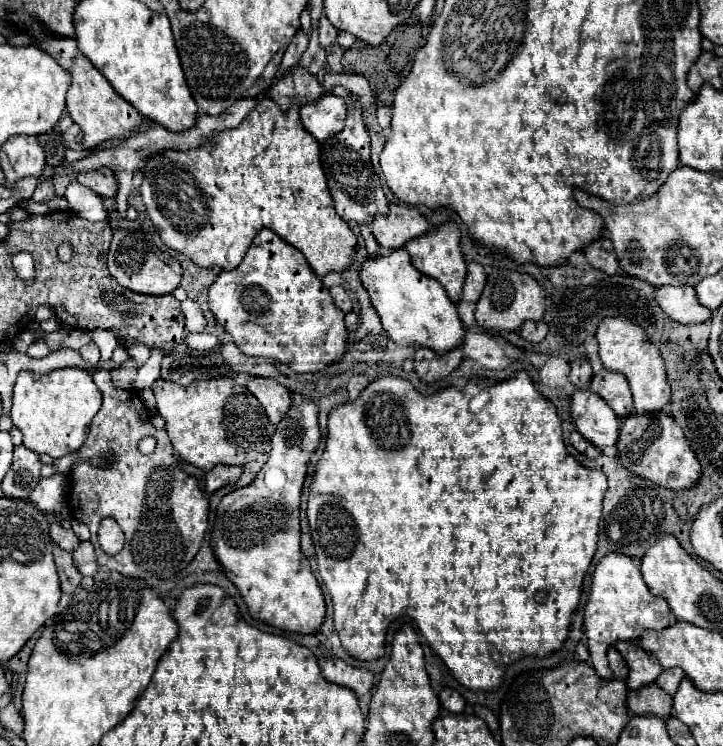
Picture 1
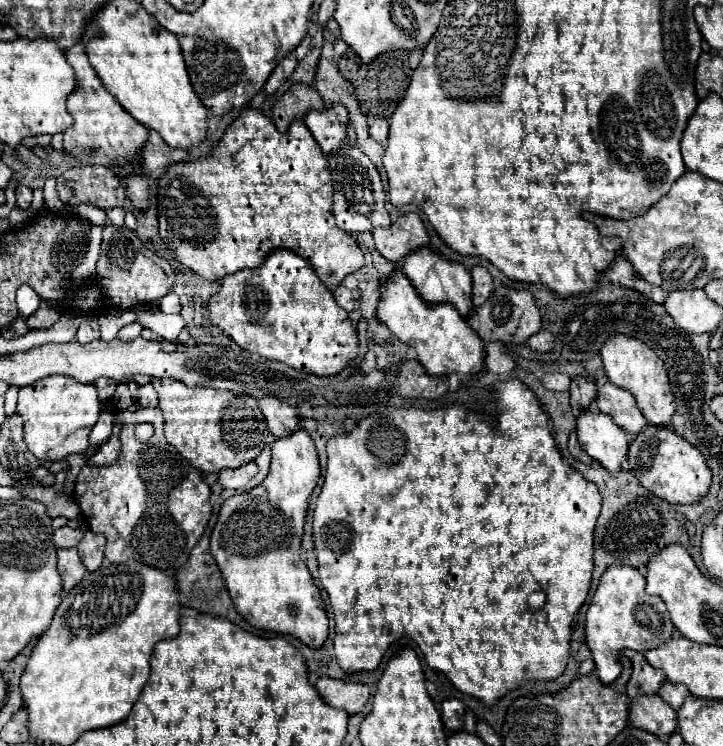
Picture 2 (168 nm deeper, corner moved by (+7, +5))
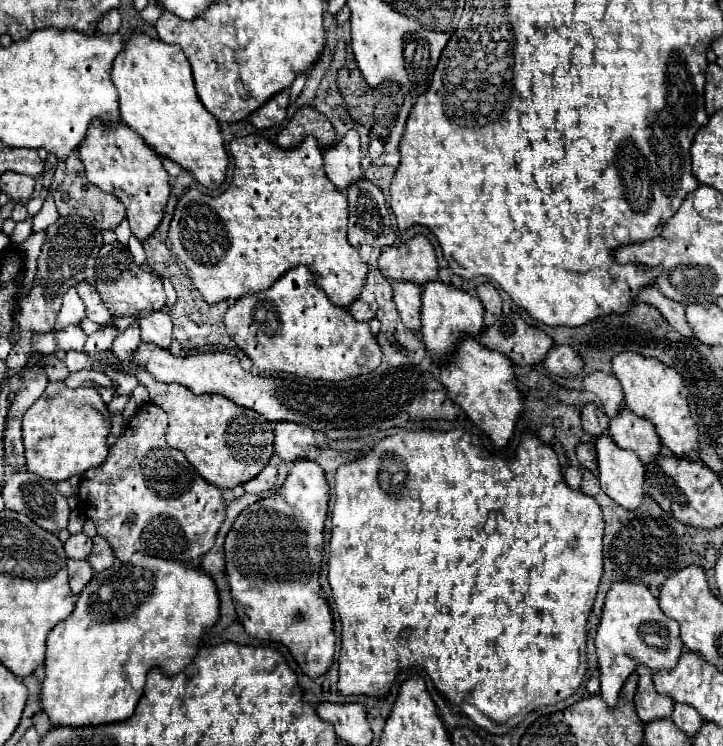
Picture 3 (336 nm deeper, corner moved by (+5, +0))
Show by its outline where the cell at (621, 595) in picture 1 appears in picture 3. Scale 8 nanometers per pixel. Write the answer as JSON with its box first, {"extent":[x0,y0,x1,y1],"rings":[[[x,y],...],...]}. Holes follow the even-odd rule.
{"extent":[595,581,683,707],"rings":[[[615,581],[607,591],[601,623],[595,635],[595,647],[601,671],[601,697],[609,707],[617,703],[625,679],[639,663],[645,663],[651,671],[673,669],[673,665],[679,661],[679,655],[683,653],[677,621],[669,619],[659,609],[655,595],[643,583],[629,581]]]}

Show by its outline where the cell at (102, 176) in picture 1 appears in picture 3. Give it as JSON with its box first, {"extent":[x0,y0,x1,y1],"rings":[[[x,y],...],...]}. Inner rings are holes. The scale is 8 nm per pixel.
{"extent":[55,185,125,229],"rings":[[[89,185],[79,199],[63,201],[59,197],[55,203],[59,215],[87,217],[97,229],[115,229],[121,223],[121,219],[125,219],[123,203],[111,193],[105,193],[95,185]]]}

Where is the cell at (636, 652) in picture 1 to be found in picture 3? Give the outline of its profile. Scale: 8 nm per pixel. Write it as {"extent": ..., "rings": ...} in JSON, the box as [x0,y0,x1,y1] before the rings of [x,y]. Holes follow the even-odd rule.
{"extent":[635,665,673,723],"rings":[[[639,665],[637,675],[639,675],[639,685],[637,685],[637,693],[635,693],[635,709],[637,709],[637,715],[641,717],[641,721],[649,723],[653,719],[671,717],[673,699],[669,695],[657,693],[653,689],[653,679],[651,679],[649,667]]]}

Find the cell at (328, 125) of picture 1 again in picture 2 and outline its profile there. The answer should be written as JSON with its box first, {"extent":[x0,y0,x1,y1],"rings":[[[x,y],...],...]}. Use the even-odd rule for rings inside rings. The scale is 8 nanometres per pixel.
{"extent":[303,104,349,156],"rings":[[[335,104],[321,112],[309,112],[303,122],[307,124],[313,138],[321,146],[323,154],[327,156],[331,152],[337,152],[347,140],[349,114],[347,108],[343,108],[341,104]]]}

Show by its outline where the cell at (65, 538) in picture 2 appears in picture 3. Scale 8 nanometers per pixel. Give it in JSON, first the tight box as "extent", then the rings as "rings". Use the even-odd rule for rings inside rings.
{"extent":[63,533,93,559],"rings":[[[77,533],[77,535],[71,535],[63,547],[65,547],[67,557],[71,557],[71,559],[85,559],[91,553],[91,545],[93,543],[91,543],[91,539],[87,535]]]}

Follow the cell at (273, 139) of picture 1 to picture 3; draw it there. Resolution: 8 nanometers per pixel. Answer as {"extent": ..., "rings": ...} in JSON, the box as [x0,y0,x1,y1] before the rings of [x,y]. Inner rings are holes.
{"extent":[167,135,367,307],"rings":[[[245,135],[245,137],[233,139],[229,143],[229,151],[231,151],[231,155],[235,159],[235,169],[237,169],[237,173],[233,173],[233,181],[231,181],[229,189],[223,195],[215,195],[215,197],[201,193],[197,187],[185,189],[185,193],[177,199],[175,213],[173,213],[173,219],[171,219],[171,225],[169,225],[167,247],[169,247],[171,255],[181,263],[183,273],[191,277],[193,285],[199,289],[199,293],[203,295],[203,299],[207,303],[219,303],[223,299],[243,297],[245,293],[257,293],[261,289],[267,289],[267,285],[271,285],[277,277],[281,277],[285,271],[293,269],[297,265],[311,265],[311,271],[313,271],[313,275],[319,281],[319,287],[327,287],[327,297],[333,303],[337,303],[339,307],[347,307],[353,299],[357,299],[357,295],[361,293],[361,287],[363,287],[363,279],[365,279],[365,273],[367,273],[367,265],[359,259],[357,247],[353,247],[347,241],[347,237],[345,237],[347,213],[349,213],[347,211],[347,195],[345,195],[345,191],[333,187],[333,183],[325,175],[325,171],[323,171],[323,157],[321,157],[321,149],[319,149],[317,139],[315,137],[305,137],[305,141],[299,147],[295,147],[295,149],[281,149],[281,147],[273,145],[269,139],[265,139],[261,135]]]}

